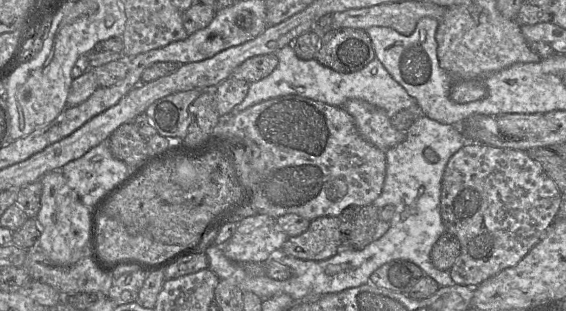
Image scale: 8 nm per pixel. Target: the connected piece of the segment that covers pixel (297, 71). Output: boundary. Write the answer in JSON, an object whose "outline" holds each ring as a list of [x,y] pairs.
{"outline":[[[292,44],[284,46],[275,54],[278,58],[276,68],[269,76],[250,83],[246,97],[231,113],[240,113],[262,101],[286,95],[299,95],[333,106],[343,106],[350,99],[360,99],[384,110],[389,117],[417,103],[377,57],[359,71],[341,73],[322,65],[316,59],[298,58]]]}

